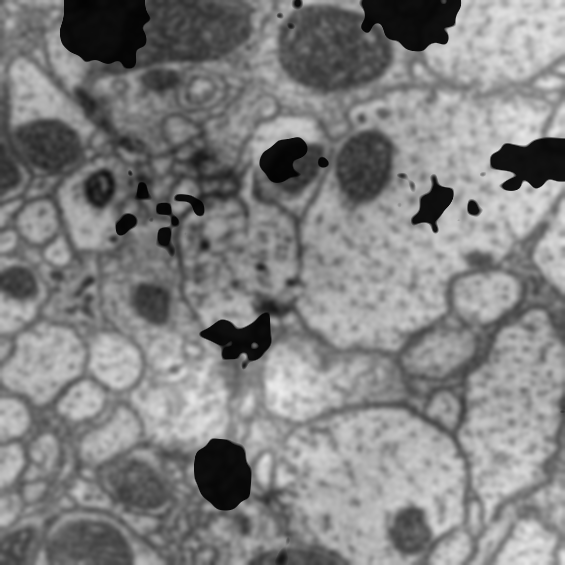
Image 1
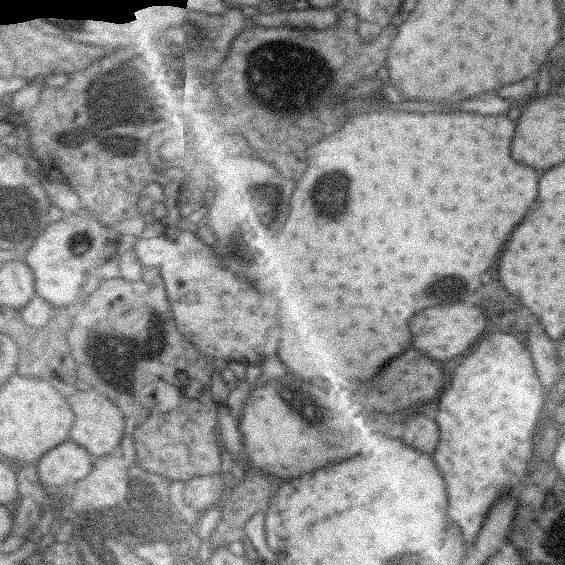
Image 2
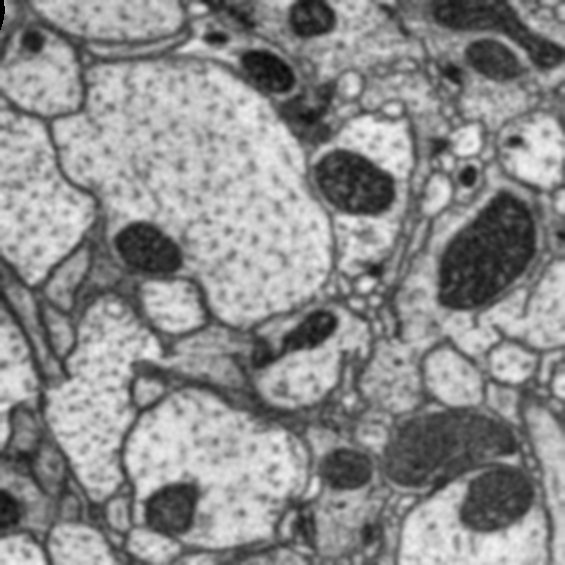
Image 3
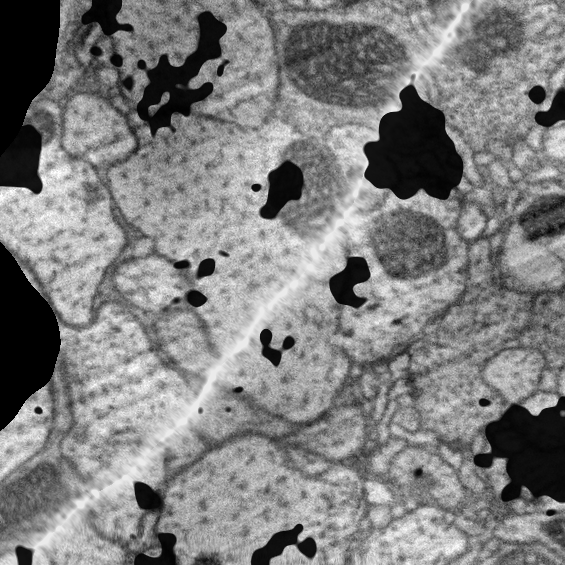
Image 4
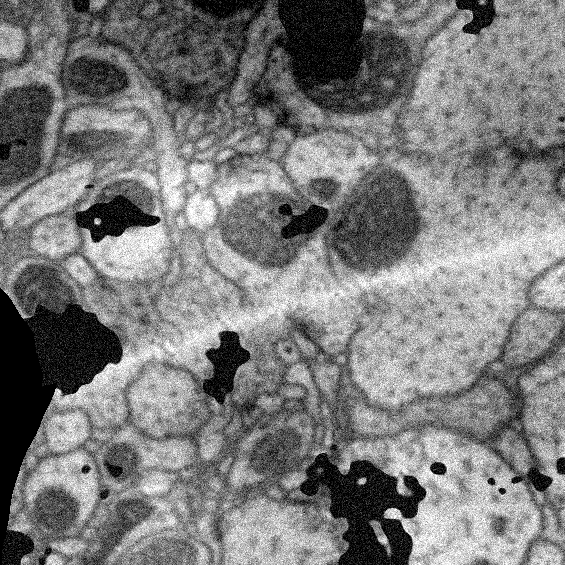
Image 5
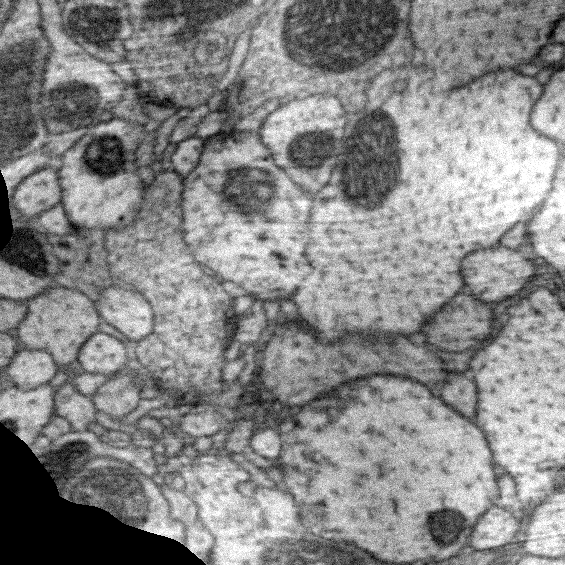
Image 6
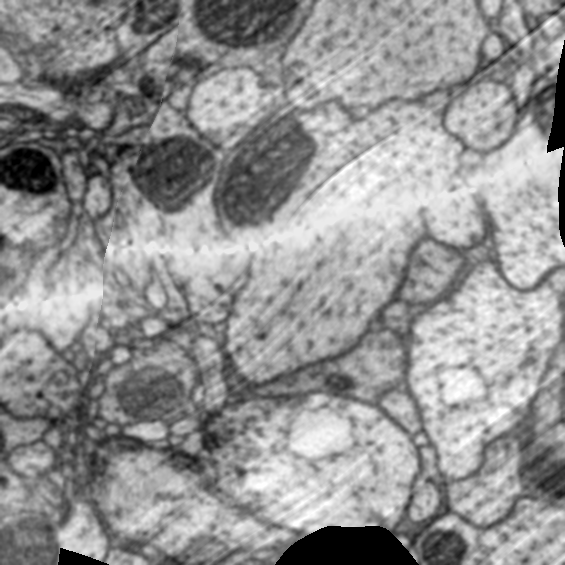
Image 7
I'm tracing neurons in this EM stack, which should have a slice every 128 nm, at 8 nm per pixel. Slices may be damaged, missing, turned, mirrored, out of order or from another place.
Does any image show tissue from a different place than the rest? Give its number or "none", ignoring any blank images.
none

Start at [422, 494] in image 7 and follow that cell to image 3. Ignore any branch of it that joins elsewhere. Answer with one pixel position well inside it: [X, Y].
[150, 548]

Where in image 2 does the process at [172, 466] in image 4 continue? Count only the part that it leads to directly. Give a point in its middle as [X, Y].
[423, 432]

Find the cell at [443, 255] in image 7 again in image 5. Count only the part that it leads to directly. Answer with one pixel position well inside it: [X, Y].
[538, 330]

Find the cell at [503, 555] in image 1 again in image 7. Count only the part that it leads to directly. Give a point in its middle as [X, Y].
[492, 496]

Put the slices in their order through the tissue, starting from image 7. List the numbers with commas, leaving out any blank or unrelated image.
7, 5, 4, 6, 1, 2, 3

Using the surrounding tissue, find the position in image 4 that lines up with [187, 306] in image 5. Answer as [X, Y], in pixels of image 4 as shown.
[488, 324]

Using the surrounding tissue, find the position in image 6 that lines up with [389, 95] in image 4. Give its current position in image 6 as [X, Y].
[304, 58]

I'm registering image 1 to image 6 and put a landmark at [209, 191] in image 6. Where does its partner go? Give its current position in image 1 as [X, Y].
[208, 250]

